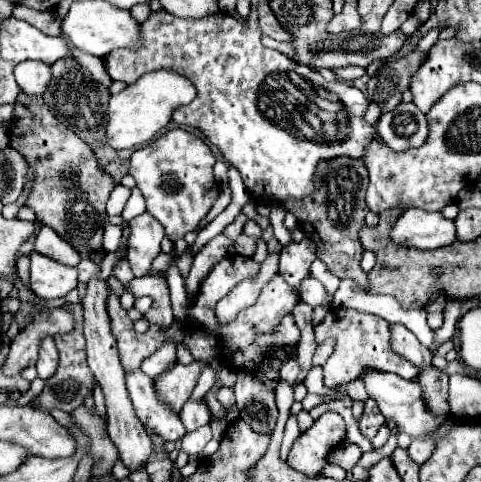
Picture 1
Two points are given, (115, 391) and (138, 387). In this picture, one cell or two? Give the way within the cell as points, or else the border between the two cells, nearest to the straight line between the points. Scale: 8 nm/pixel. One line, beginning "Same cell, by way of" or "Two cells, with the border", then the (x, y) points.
Two cells, with the border (126, 373), (126, 387), (129, 391), (129, 396), (131, 397), (136, 415), (139, 417), (140, 423), (143, 423), (143, 426), (146, 427), (147, 430)

